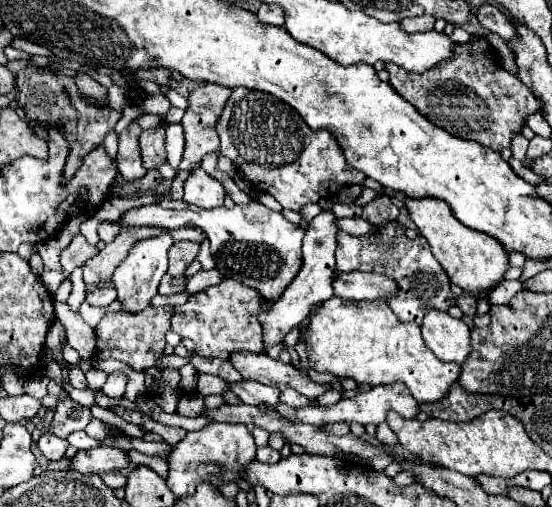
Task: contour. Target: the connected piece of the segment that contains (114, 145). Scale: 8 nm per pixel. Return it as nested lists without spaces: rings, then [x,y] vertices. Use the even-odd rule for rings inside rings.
[[[115,130],[110,131],[108,135],[105,137],[103,142],[104,142],[103,146],[106,152],[112,158],[113,164],[116,167],[117,166],[116,155],[118,151],[118,137],[117,137],[117,134],[115,133]]]

